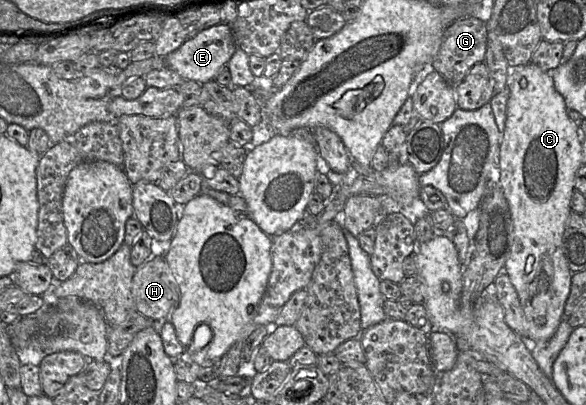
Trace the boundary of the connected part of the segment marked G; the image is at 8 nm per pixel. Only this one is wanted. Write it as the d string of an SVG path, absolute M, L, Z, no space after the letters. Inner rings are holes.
M463 17L445 30L432 68L449 84L456 86L474 65L484 62L486 50L486 22L476 17Z

